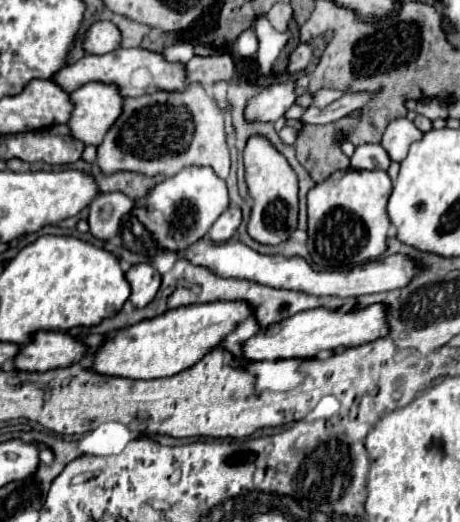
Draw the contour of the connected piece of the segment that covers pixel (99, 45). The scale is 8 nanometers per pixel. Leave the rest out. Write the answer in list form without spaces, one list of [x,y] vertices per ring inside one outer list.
[[[94,22],[84,34],[82,48],[86,54],[106,54],[120,46],[120,30],[112,22]]]

